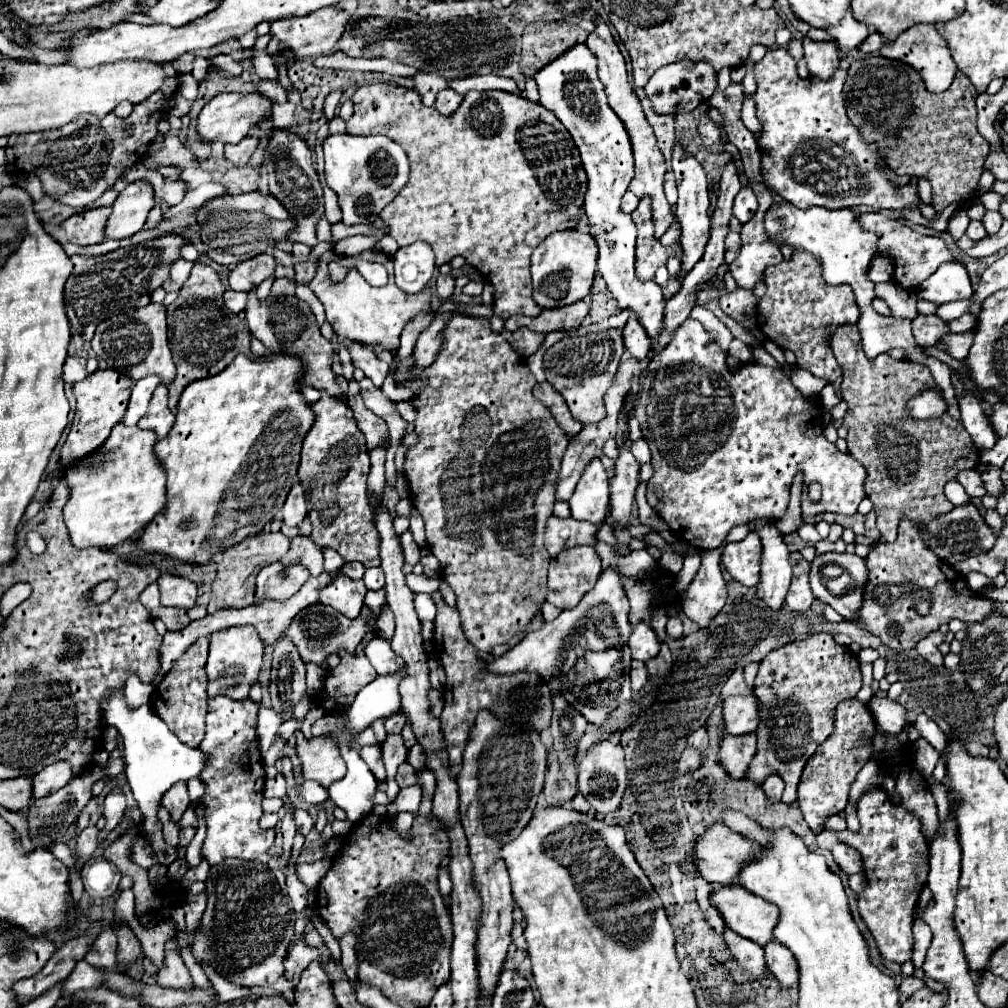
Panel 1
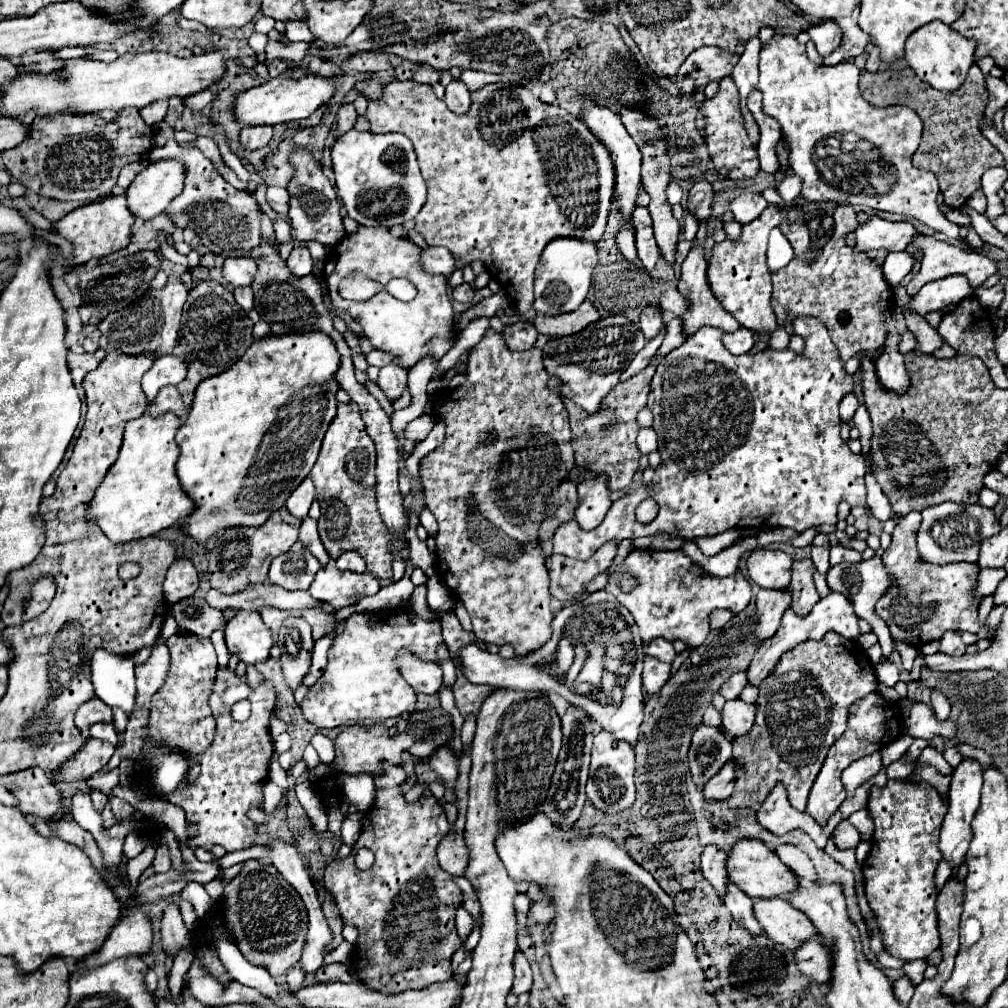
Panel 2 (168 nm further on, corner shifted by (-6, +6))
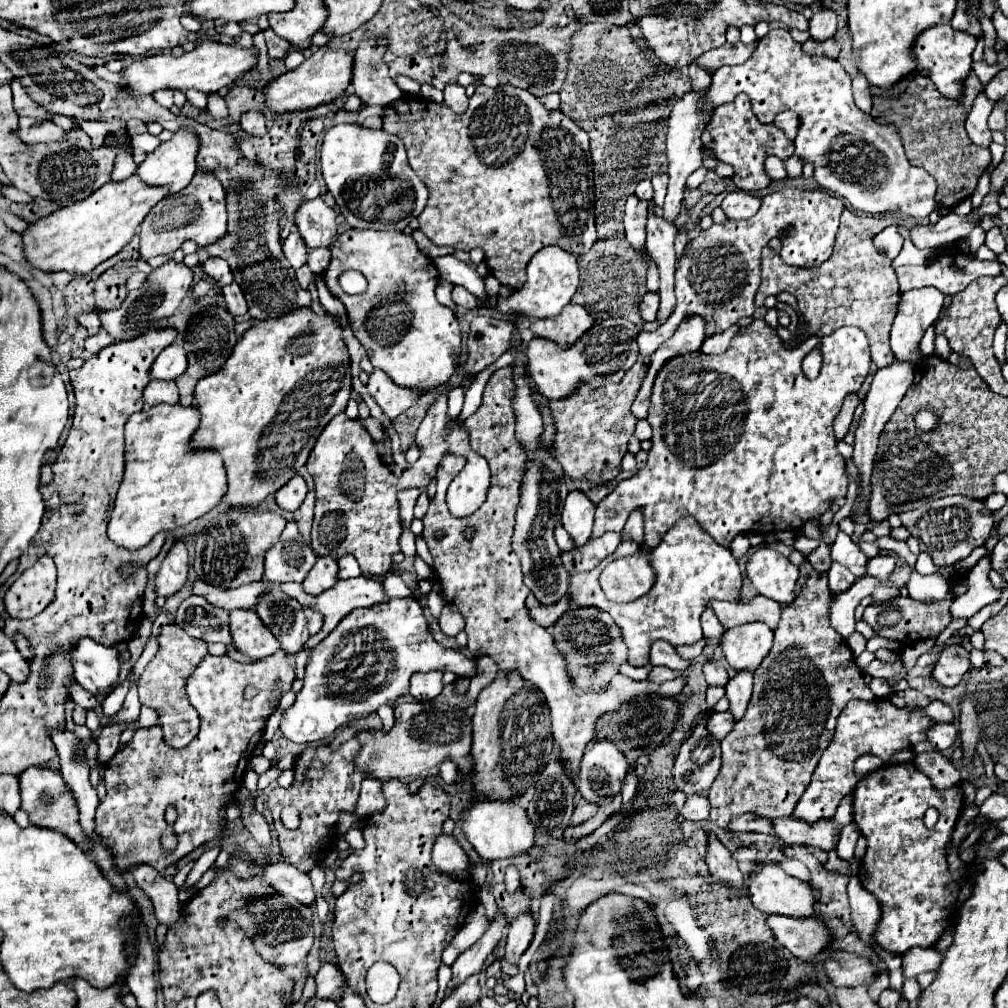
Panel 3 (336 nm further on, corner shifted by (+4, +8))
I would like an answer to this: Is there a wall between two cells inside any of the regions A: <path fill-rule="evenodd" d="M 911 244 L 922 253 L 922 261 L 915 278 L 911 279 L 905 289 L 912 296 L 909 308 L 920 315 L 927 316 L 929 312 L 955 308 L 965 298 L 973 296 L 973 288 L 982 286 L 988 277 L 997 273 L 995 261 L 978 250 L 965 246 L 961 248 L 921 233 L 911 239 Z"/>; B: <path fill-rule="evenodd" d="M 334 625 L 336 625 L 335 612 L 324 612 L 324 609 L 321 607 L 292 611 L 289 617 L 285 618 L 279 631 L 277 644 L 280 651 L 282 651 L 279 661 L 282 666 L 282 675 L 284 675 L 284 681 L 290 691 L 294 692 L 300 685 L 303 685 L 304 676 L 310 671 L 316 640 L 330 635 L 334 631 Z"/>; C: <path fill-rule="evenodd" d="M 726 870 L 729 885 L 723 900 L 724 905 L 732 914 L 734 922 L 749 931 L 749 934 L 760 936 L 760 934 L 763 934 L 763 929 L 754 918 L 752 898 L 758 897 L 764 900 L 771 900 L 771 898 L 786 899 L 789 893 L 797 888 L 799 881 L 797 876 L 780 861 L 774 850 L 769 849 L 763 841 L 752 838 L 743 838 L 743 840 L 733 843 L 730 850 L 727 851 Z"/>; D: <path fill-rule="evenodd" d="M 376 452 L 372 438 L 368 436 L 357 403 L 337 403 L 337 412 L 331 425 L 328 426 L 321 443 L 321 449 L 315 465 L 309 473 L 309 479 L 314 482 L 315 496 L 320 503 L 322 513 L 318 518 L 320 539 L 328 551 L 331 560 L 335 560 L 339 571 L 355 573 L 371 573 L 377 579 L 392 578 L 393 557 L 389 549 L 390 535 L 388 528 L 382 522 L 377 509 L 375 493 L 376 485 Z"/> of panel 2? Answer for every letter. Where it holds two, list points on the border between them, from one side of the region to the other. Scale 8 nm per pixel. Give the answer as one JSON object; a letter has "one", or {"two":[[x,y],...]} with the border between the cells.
{"A":{"two":[[972,288],[962,274],[953,273],[929,281],[912,296]]},"B":{"two":[[300,611],[299,613],[308,623],[311,629],[311,636],[315,641]]},"C":{"two":[[729,882],[731,881],[751,898]]},"D":{"two":[[334,559],[342,552],[355,550],[364,561],[367,571]]}}

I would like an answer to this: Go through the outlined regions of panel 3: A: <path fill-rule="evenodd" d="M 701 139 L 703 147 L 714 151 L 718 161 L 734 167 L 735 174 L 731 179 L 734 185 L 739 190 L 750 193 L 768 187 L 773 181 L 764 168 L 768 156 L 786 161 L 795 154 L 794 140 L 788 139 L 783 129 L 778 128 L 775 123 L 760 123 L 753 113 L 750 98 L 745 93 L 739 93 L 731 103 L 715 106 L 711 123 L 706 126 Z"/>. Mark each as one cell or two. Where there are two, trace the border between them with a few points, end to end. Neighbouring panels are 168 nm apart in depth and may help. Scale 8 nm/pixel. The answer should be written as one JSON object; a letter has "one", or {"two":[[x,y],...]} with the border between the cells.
{"A":"one"}

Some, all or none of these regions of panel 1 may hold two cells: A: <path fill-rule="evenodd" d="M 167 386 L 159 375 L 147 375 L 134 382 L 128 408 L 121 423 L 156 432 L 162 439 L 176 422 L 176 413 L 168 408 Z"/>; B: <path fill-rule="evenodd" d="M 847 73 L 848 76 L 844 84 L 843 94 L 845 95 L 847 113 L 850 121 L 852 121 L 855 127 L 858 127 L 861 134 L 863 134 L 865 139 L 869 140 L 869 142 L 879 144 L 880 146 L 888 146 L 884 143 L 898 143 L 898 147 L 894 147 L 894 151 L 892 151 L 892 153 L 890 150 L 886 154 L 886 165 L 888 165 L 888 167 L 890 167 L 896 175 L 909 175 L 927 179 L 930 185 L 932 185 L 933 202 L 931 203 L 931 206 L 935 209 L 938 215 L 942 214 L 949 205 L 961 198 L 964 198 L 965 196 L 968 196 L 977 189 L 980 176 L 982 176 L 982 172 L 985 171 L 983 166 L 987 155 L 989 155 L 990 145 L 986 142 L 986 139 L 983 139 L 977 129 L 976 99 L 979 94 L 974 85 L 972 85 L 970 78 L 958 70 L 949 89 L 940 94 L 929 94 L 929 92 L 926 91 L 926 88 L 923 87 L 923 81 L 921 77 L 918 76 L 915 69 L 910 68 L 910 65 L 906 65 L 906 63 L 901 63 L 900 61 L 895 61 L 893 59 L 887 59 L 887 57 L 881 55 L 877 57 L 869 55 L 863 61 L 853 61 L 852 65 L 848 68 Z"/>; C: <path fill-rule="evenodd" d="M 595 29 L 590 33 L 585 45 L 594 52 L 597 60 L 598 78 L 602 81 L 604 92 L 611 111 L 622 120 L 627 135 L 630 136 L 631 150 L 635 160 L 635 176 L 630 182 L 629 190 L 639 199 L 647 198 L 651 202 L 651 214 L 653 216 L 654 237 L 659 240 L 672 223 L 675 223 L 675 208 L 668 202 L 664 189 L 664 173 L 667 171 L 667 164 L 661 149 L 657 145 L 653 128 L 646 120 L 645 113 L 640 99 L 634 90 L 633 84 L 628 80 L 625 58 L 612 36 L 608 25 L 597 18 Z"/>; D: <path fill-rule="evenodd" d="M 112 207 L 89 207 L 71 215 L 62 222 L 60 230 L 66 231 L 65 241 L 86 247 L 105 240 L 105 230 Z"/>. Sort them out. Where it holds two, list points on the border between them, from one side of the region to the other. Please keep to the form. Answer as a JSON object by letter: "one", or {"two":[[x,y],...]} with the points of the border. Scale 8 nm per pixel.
{"A":{"two":[[161,385],[151,394],[146,411],[136,423],[137,425]]},"B":"one","C":"one","D":"one"}

